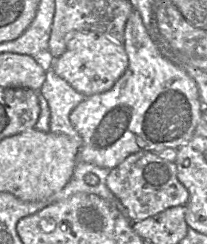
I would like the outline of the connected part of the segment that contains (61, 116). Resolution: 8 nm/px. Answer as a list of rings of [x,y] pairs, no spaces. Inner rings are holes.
[[[52,70],[46,71],[45,81],[39,91],[50,108],[50,131],[67,135],[80,150],[82,138],[72,126],[70,114],[86,96]]]

